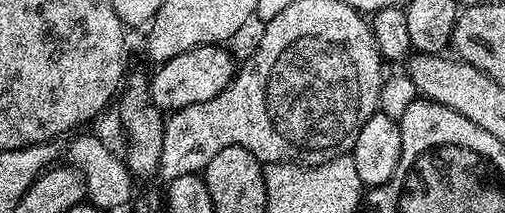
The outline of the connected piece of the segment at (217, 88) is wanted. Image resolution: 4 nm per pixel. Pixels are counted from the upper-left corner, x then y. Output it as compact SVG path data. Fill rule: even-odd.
M222 44L193 47L160 64L155 70L155 78L149 81L151 104L160 111L174 111L193 107L193 103L205 103L225 91L225 87L235 78L237 61Z

